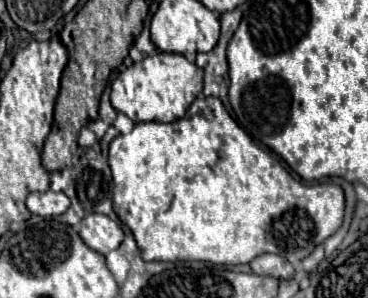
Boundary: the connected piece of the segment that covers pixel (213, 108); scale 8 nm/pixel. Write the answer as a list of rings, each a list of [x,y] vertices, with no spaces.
[[[206,97],[206,99],[196,99],[186,117],[174,123],[136,123],[134,129],[128,135],[118,135],[109,147],[109,166],[114,179],[114,211],[118,219],[132,231],[136,237],[138,249],[142,253],[142,259],[146,261],[210,261],[218,265],[240,265],[240,263],[250,263],[256,255],[262,253],[276,253],[286,257],[290,263],[300,263],[304,257],[308,257],[316,245],[324,243],[330,235],[334,235],[344,217],[344,191],[338,185],[332,183],[300,183],[296,181],[284,167],[282,163],[270,155],[268,151],[260,149],[238,125],[236,121],[228,115],[224,109],[222,101],[218,97]]]

